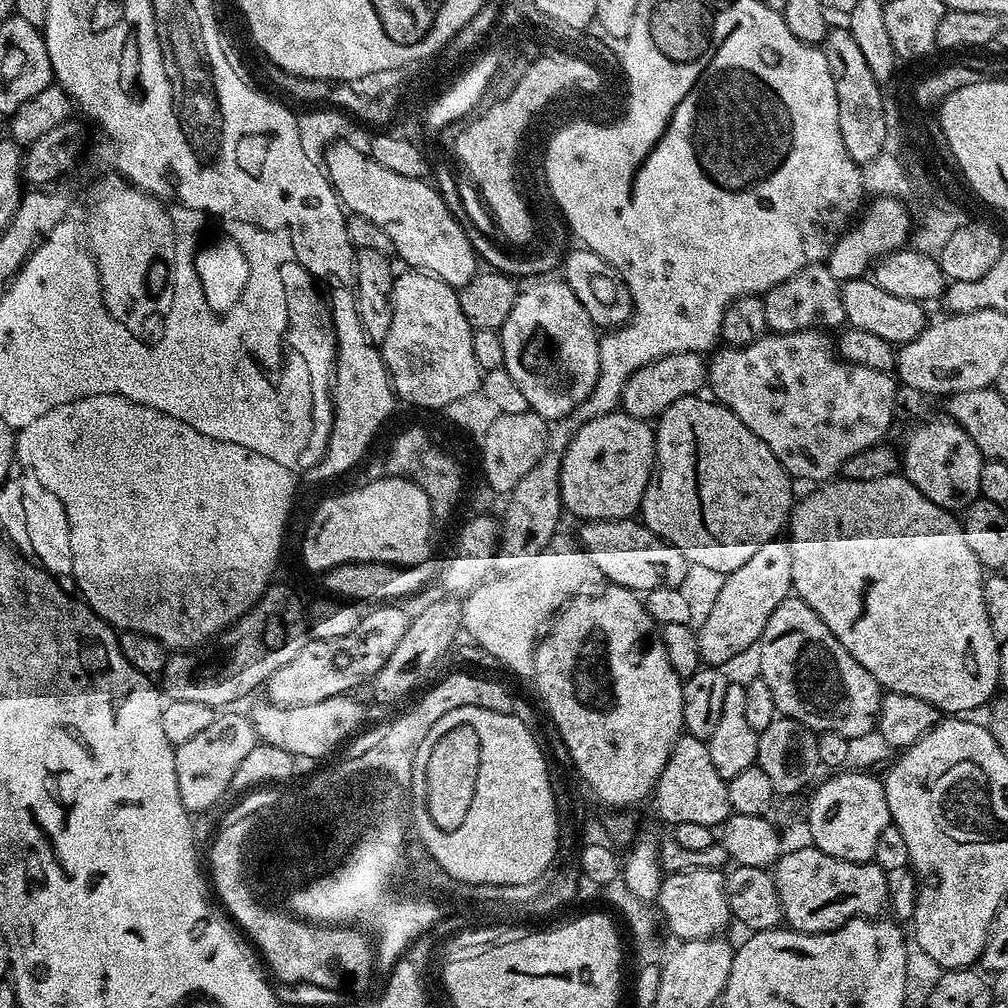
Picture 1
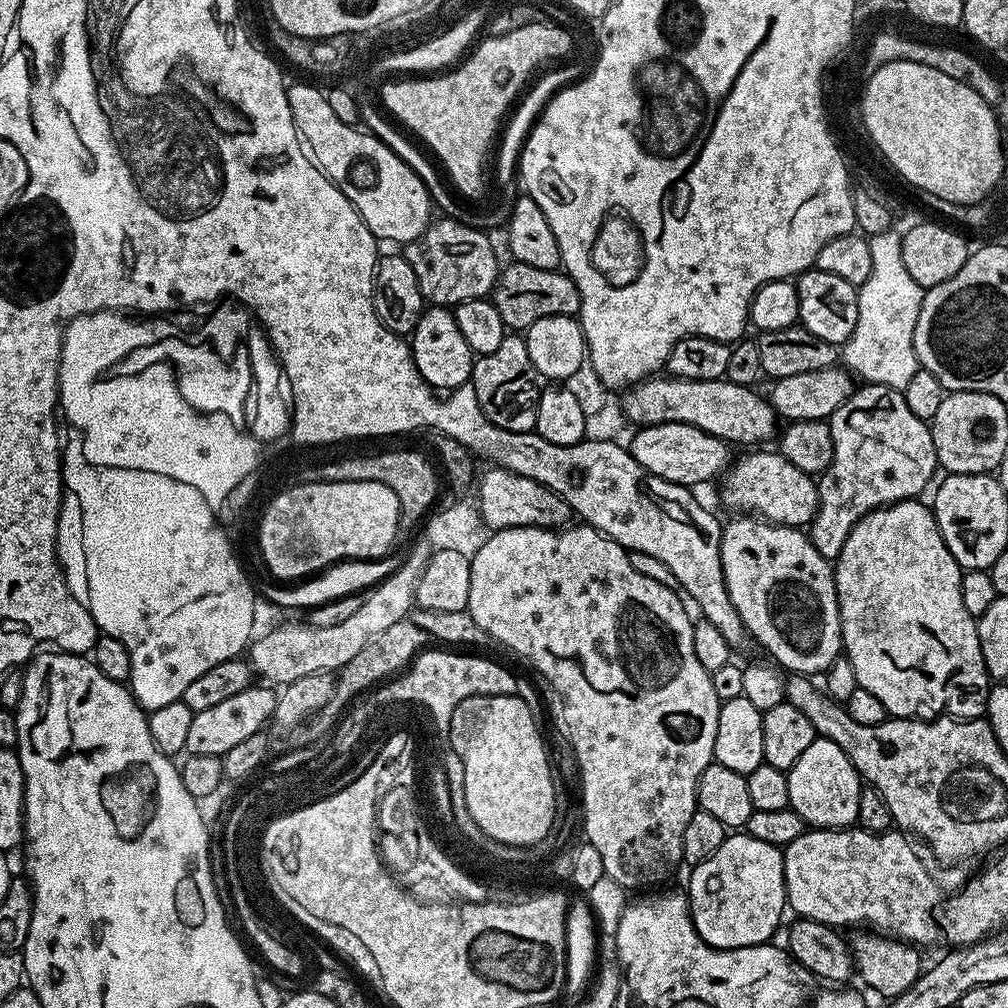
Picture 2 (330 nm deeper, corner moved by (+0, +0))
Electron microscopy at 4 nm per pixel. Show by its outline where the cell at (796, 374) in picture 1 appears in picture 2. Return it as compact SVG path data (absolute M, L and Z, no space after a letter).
M865 383L857 387L852 396L828 420L830 434L834 438L836 453L830 466L818 477L818 506L816 516L810 525L812 545L830 562L835 562L850 538L850 530L866 514L875 508L885 508L887 504L897 504L903 500L914 500L921 495L920 491L933 483L932 475L938 472L936 451L932 429L918 414L913 414L906 406L906 398L899 388Z

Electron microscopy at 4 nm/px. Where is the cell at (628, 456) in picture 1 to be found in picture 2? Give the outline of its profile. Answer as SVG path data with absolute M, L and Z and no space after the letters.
M682 422L649 424L641 427L631 439L630 451L632 457L652 476L685 486L704 484L716 475L717 479L730 464L728 441L719 440L706 430L698 430L698 426Z

